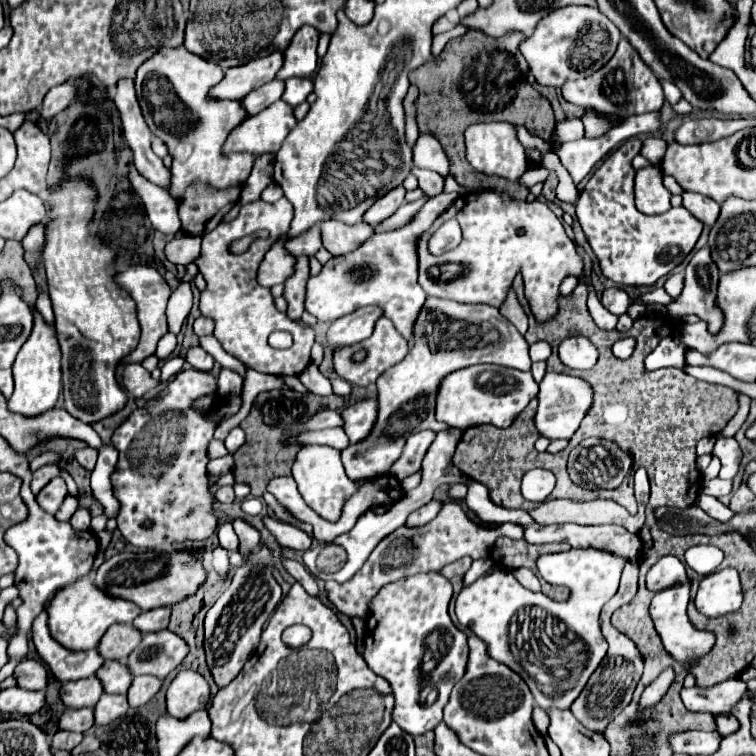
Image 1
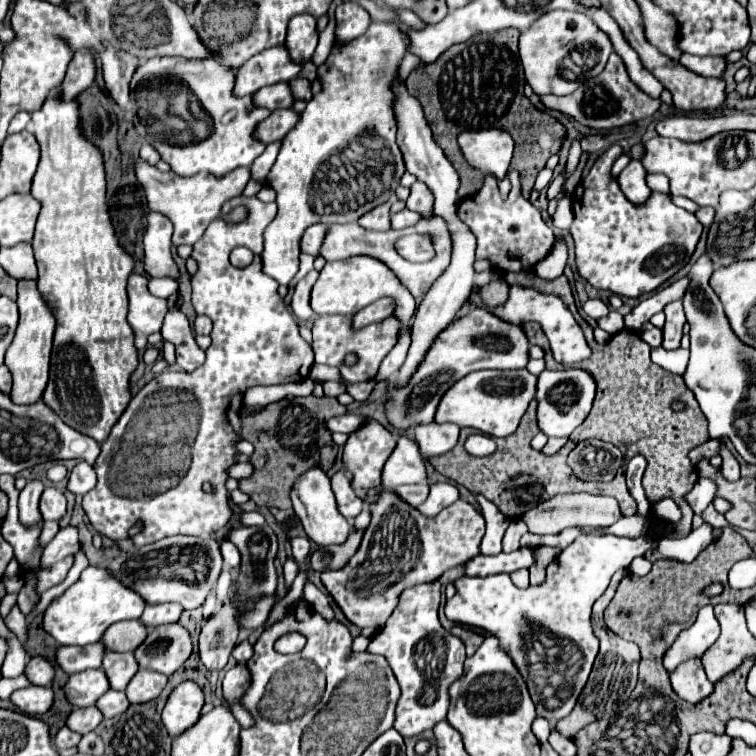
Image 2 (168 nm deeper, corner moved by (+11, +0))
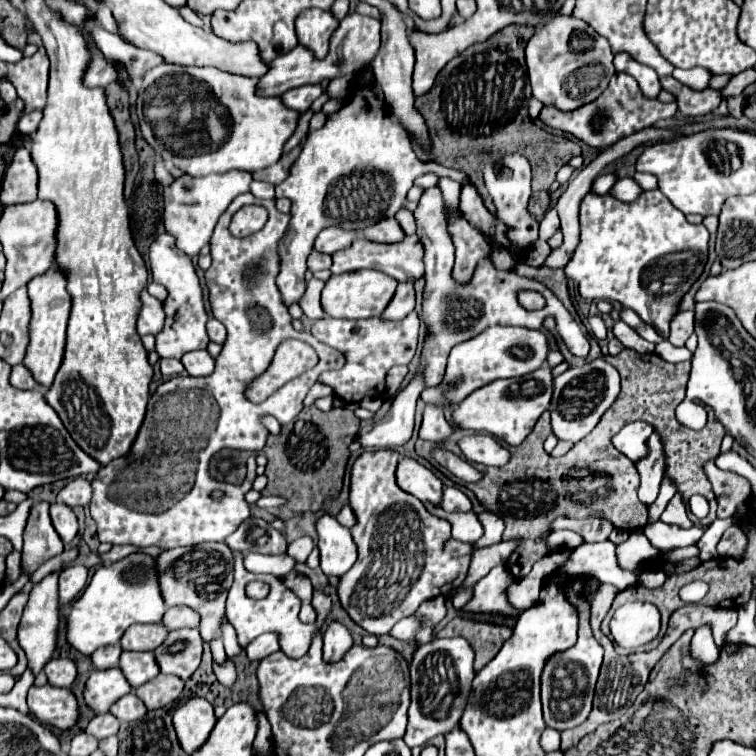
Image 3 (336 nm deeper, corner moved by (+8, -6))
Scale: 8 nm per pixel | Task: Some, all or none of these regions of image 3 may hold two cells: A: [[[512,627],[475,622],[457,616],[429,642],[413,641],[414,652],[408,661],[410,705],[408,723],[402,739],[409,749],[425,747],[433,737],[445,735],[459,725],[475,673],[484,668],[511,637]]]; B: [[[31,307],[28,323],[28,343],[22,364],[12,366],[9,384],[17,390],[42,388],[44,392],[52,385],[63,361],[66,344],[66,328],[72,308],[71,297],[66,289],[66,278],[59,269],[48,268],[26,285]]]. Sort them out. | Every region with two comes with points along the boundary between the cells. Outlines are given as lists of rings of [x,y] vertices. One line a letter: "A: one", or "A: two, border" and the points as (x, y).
A: two, border (435, 635), (439, 637), (461, 636), (473, 651), (473, 668), (475, 671)
B: two, border (21, 365), (30, 373), (34, 382), (39, 387)

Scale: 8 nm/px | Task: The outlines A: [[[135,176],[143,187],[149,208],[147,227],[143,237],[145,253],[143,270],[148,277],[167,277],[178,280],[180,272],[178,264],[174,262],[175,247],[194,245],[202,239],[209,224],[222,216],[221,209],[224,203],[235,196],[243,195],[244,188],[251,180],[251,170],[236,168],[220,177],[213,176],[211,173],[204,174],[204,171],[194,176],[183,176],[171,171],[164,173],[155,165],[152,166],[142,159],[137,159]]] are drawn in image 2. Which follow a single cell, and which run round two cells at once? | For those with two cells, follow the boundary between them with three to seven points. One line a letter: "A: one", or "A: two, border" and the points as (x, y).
A: two, border (149, 211), (162, 213), (172, 224), (170, 239), (174, 247)

